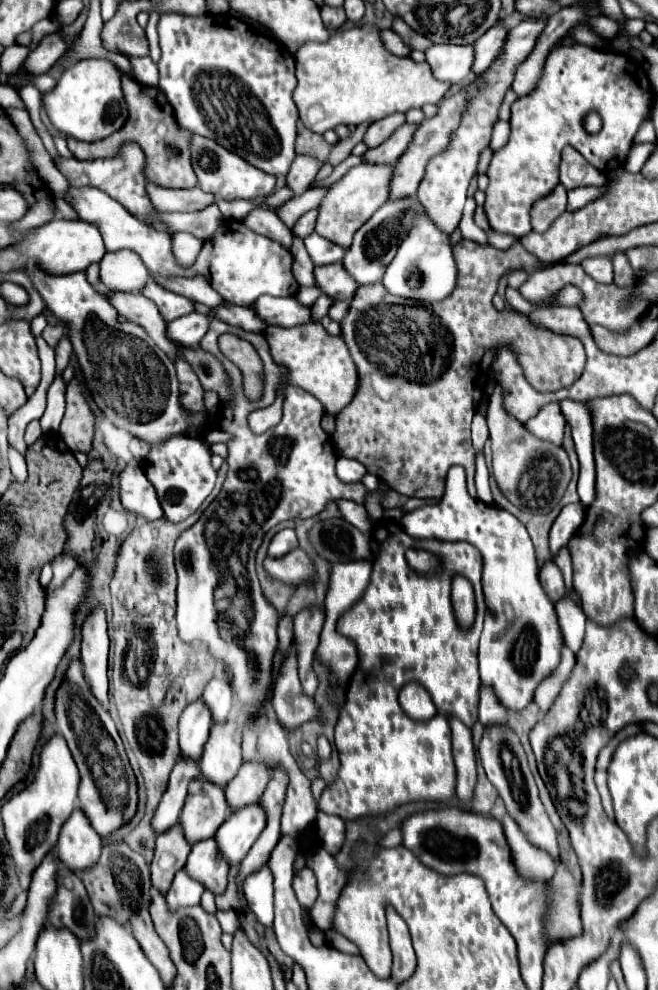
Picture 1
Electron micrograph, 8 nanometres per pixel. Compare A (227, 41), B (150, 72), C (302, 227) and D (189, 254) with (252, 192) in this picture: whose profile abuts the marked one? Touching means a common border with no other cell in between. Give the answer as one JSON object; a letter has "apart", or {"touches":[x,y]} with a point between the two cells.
{"A":{"touches":[236,154]},"B":"apart","C":"apart","D":"apart"}

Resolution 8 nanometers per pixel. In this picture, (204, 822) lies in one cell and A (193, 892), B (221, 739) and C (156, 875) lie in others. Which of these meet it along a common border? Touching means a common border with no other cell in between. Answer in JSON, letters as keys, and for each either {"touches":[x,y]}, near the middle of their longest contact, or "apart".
{"A":"apart","B":{"touches":[210,782]},"C":{"touches":[183,834]}}

